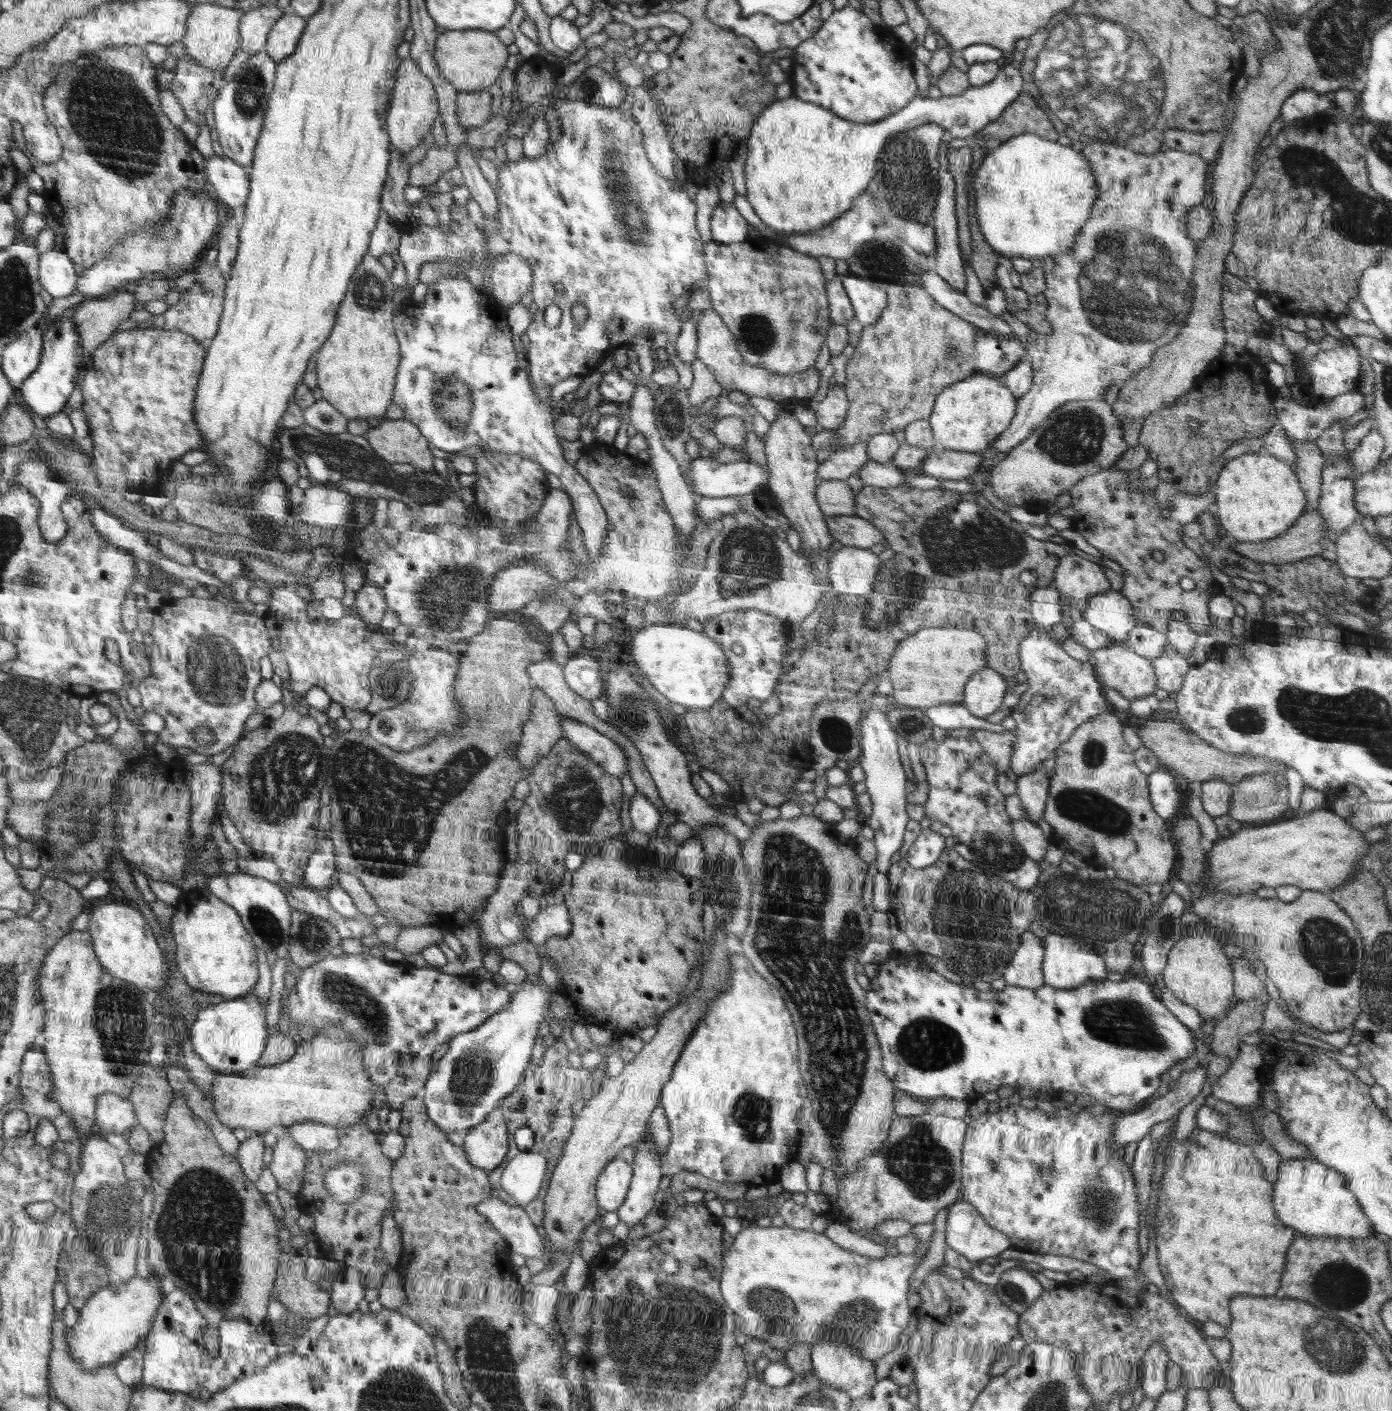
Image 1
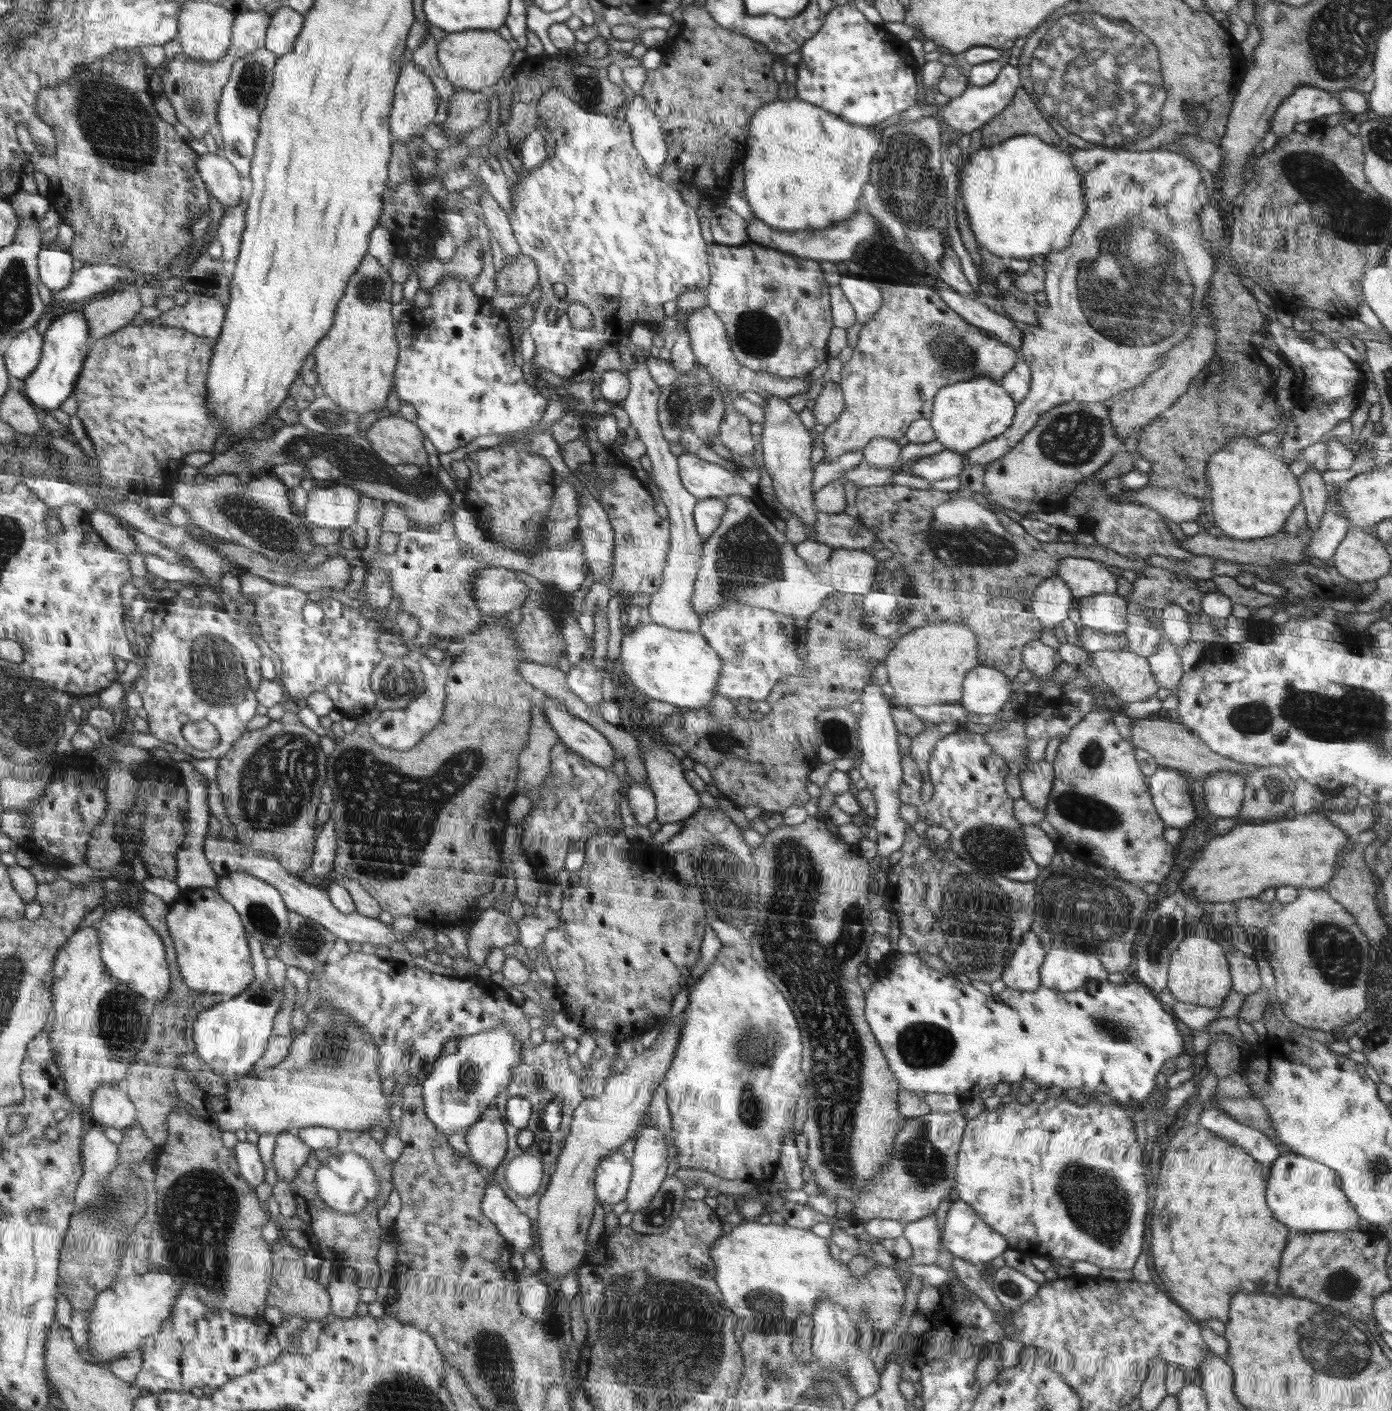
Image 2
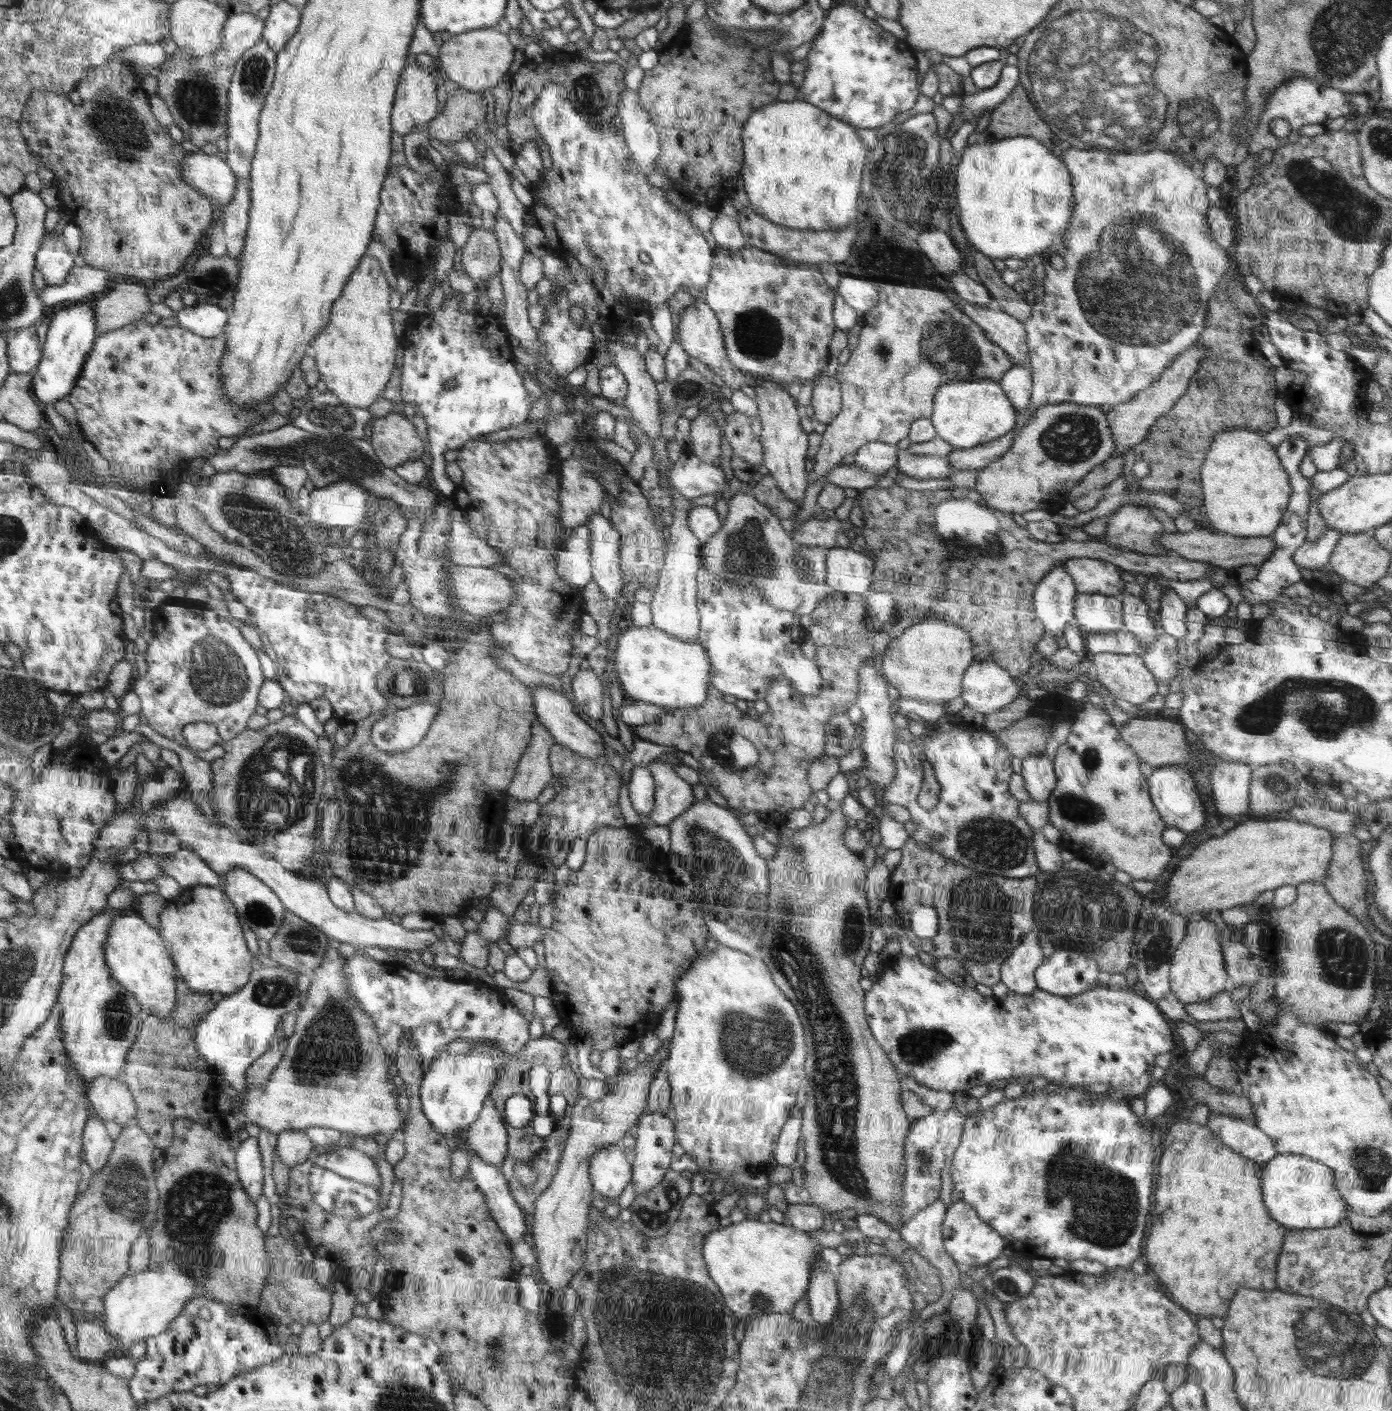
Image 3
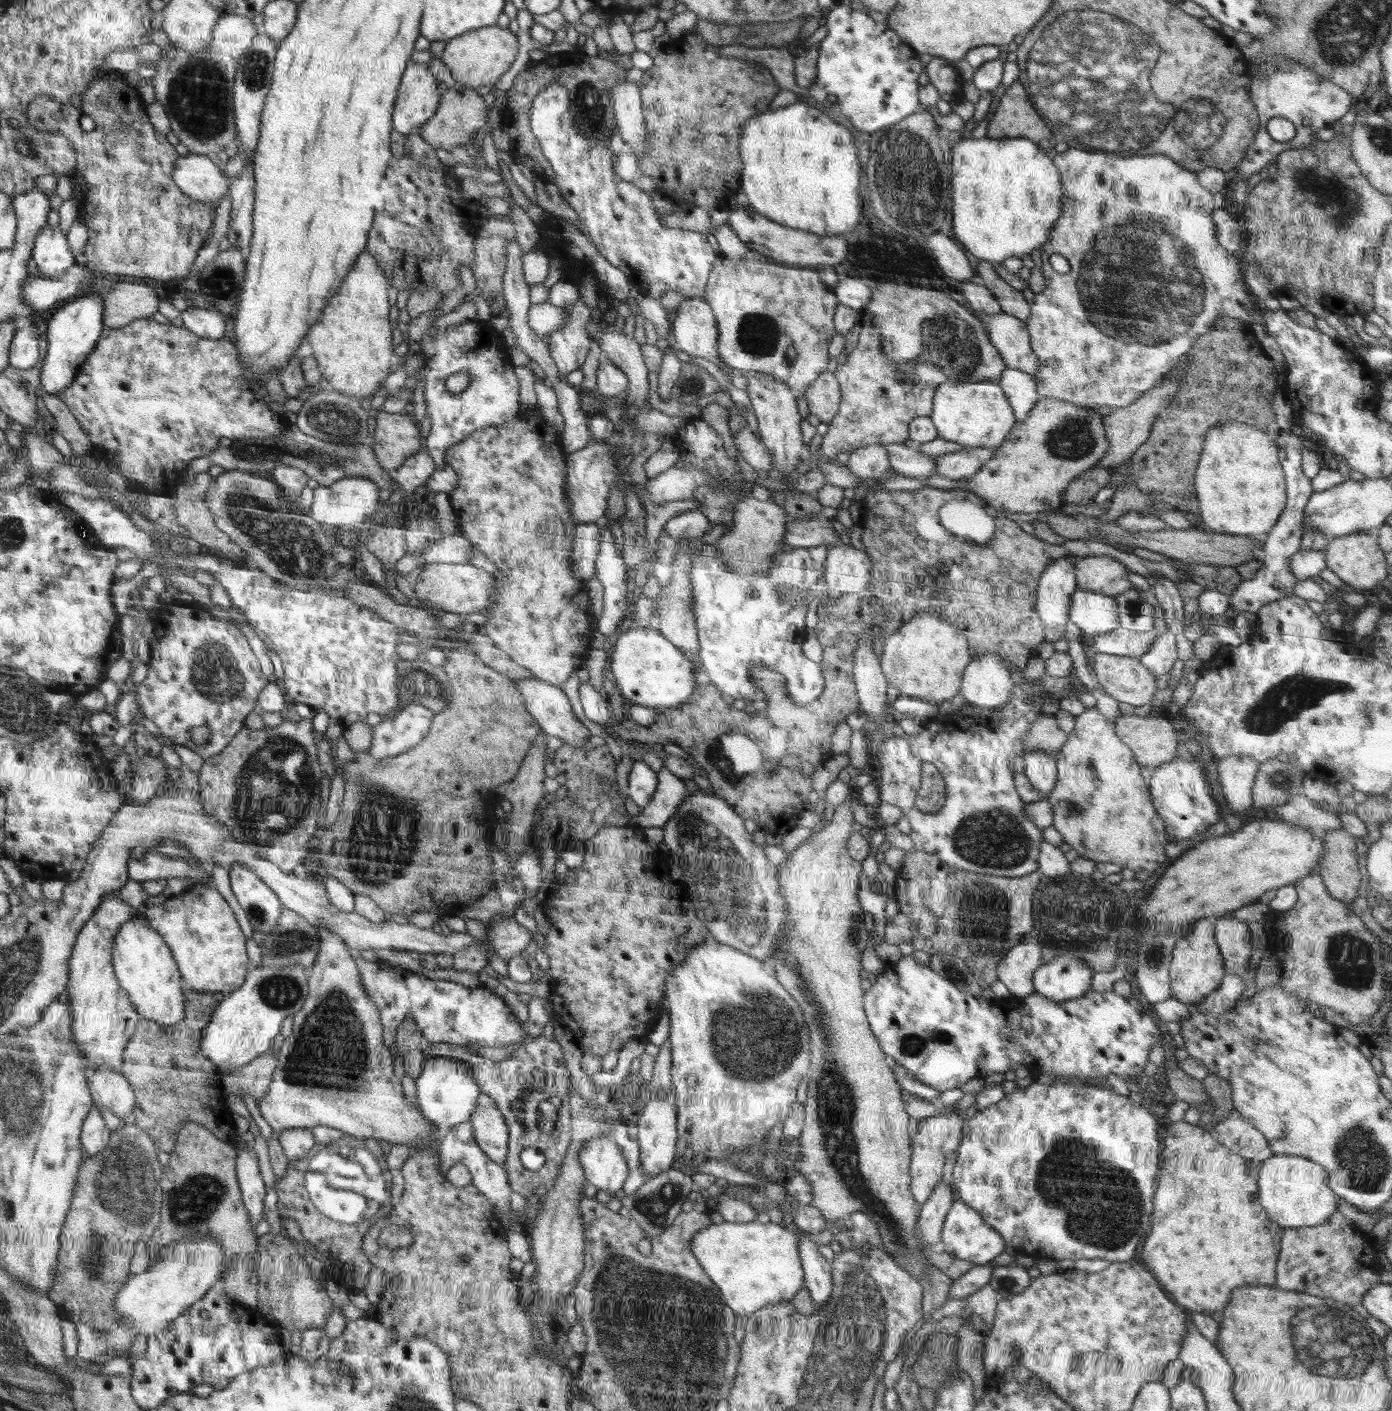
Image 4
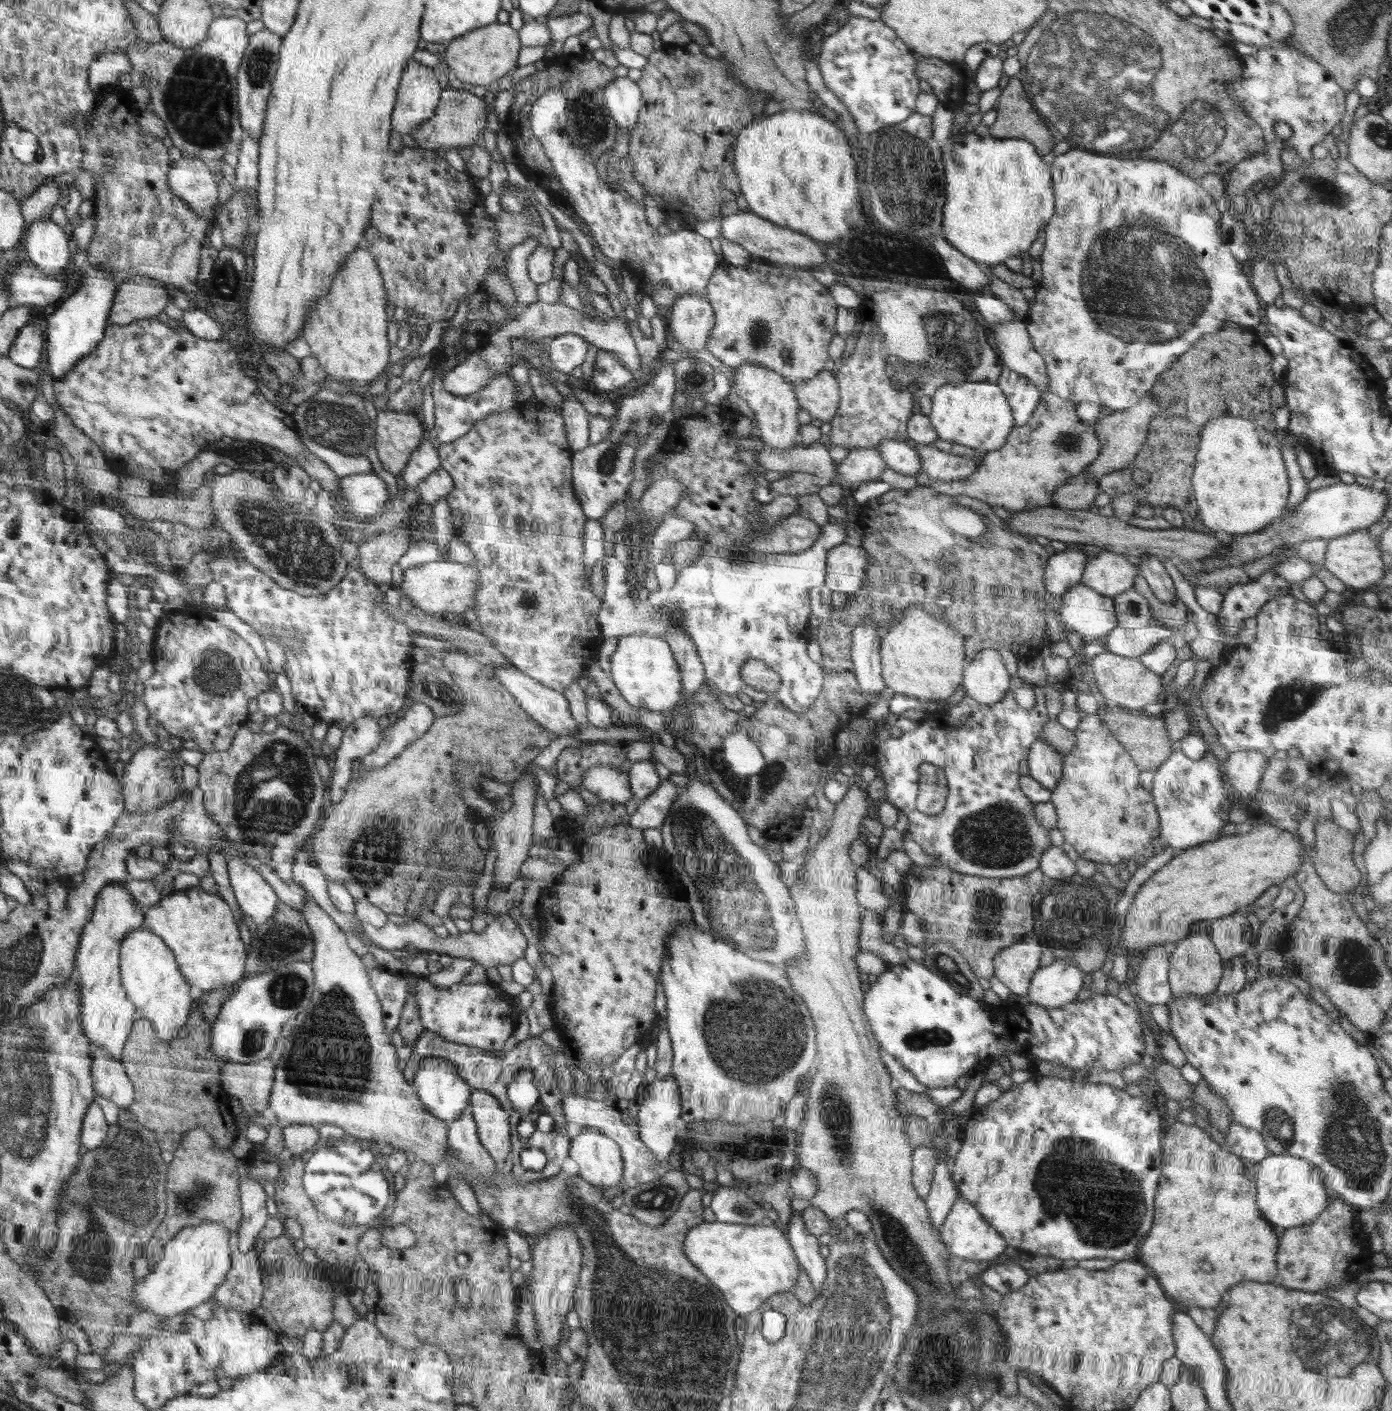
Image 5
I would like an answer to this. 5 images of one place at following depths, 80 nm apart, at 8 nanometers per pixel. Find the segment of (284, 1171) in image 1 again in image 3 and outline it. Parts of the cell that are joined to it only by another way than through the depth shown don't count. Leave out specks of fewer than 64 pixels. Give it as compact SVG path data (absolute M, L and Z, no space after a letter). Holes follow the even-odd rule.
M304 1130L284 1131L277 1136L276 1154L280 1162L289 1168L306 1162L312 1151L312 1141L305 1135Z

